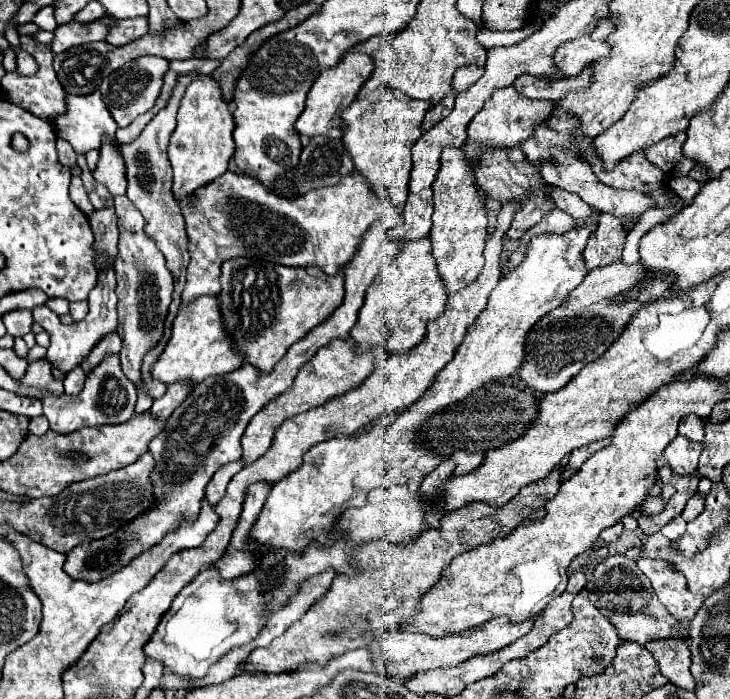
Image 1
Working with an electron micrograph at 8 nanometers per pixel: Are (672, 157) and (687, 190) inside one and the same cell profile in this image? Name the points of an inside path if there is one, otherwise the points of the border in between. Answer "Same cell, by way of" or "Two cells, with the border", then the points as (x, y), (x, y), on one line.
Two cells, with the border (668, 178), (677, 178), (678, 176), (689, 174)

